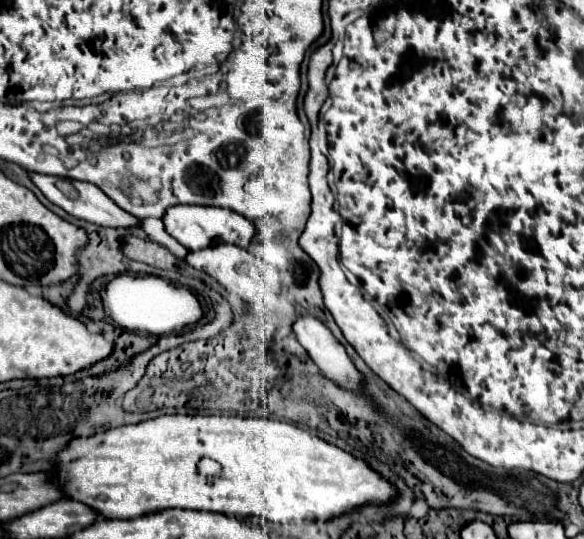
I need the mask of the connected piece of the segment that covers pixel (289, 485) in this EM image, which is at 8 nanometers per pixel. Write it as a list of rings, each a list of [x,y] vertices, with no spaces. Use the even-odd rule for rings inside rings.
[[[175,414],[159,416],[133,426],[113,428],[91,438],[75,438],[59,454],[57,474],[69,498],[95,508],[111,520],[137,518],[167,508],[191,508],[235,516],[263,516],[269,522],[329,522],[363,506],[391,504],[399,498],[397,486],[375,472],[363,458],[357,458],[343,448],[325,442],[309,430],[297,428],[293,422],[271,418]],[[201,456],[211,456],[223,464],[223,474],[215,478],[213,484],[197,474],[197,460]]]

